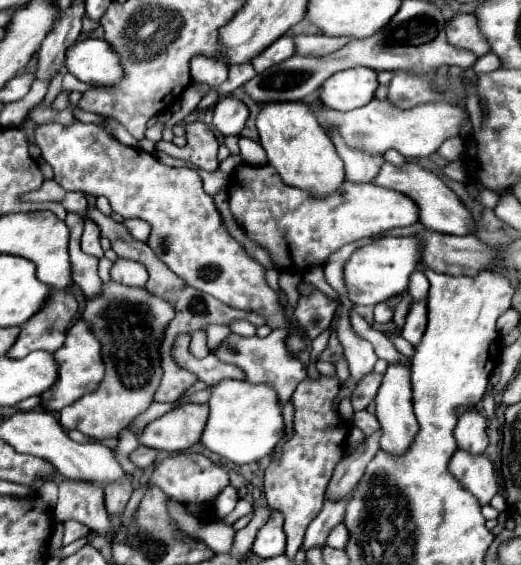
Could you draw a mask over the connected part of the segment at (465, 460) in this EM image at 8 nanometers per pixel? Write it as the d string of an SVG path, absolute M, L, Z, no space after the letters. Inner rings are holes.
M457 450L449 462L449 472L479 500L481 506L487 506L497 494L493 464L487 456L471 456L469 452Z

